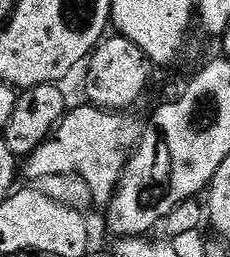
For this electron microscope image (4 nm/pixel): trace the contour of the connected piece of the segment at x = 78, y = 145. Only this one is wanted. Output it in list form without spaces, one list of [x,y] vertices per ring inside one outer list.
[[[92,105],[84,106],[77,107],[74,111],[72,108],[52,136],[39,149],[35,149],[35,153],[27,156],[23,163],[23,175],[29,179],[57,179],[60,175],[78,175],[85,182],[90,197],[101,209],[105,209],[116,195],[117,187],[121,183],[121,174],[124,173],[133,151],[140,144],[143,123],[140,123],[133,113],[110,113]]]

